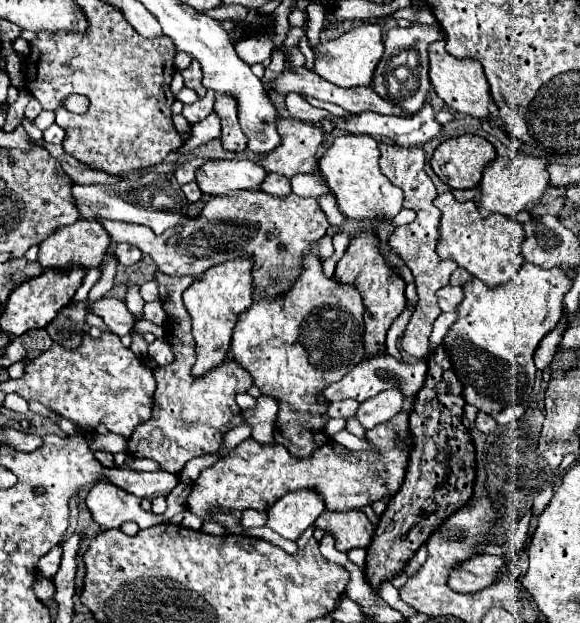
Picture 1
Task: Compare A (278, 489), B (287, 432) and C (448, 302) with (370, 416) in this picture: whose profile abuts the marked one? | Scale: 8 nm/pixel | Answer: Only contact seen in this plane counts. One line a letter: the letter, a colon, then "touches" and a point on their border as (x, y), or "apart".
A: touches (383, 422)
B: apart
C: apart

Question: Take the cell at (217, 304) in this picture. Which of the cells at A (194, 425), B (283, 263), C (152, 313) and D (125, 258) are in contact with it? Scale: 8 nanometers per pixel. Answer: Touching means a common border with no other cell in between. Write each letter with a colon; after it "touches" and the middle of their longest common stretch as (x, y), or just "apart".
A: touches (193, 339)
B: touches (235, 259)
C: apart
D: apart

